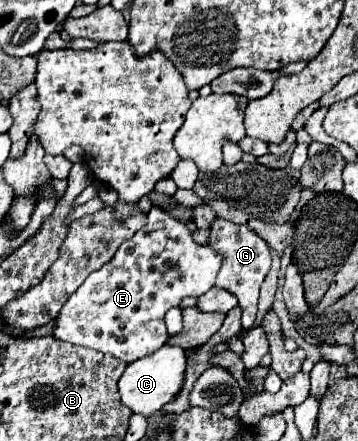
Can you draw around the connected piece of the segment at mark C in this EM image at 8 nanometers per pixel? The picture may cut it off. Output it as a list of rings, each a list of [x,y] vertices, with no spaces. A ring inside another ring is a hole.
[[[164,344],[154,354],[128,364],[126,372],[122,374],[122,378],[118,382],[122,404],[128,406],[134,414],[142,414],[142,416],[150,416],[150,414],[158,412],[162,406],[172,402],[172,398],[182,390],[184,370],[186,370],[184,350],[180,346]]]

